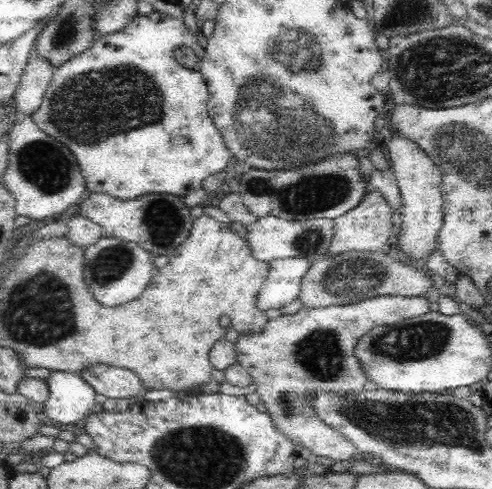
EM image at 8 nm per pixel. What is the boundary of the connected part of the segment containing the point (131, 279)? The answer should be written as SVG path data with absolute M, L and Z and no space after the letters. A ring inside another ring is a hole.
M103 237L96 244L84 248L83 279L100 305L115 308L136 300L148 288L156 271L150 253L134 242Z

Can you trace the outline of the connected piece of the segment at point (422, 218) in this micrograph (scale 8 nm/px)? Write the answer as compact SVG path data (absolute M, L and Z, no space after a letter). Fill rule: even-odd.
M392 132L388 145L390 168L394 172L403 201L403 208L398 213L402 224L398 236L398 246L402 253L416 261L428 261L428 257L438 250L438 231L444 224L443 204L440 193L441 173L436 163L416 143Z

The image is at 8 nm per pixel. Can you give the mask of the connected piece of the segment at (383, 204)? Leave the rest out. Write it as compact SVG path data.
M368 191L354 210L342 214L339 218L334 218L334 239L328 254L334 256L349 251L380 252L388 244L388 240L394 232L393 213L393 209L383 198L382 193Z

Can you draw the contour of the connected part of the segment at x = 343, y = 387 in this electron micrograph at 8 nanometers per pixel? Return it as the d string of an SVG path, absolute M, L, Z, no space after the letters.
M380 295L355 303L318 309L304 306L296 314L270 320L259 333L240 333L235 343L236 360L251 376L255 393L267 408L274 428L293 444L308 448L312 456L342 463L357 457L357 448L342 433L314 416L316 411L307 402L308 396L318 390L339 394L378 390L354 356L360 338L376 326L392 325L431 312L430 302L422 296Z

